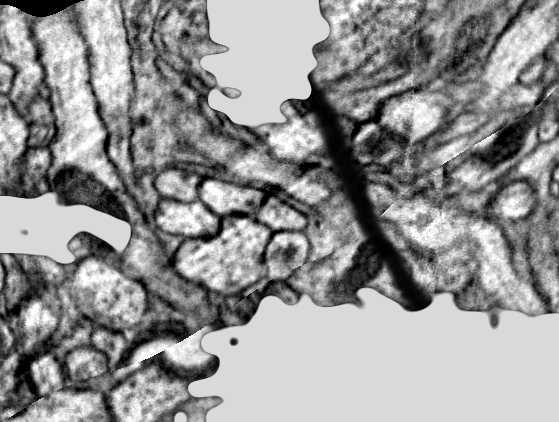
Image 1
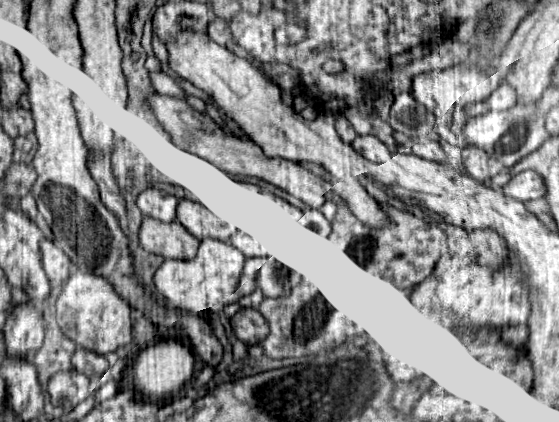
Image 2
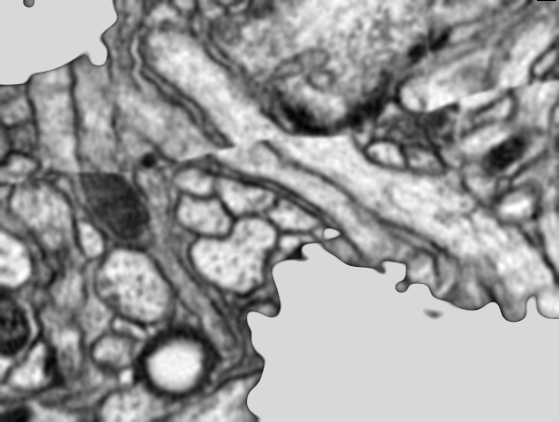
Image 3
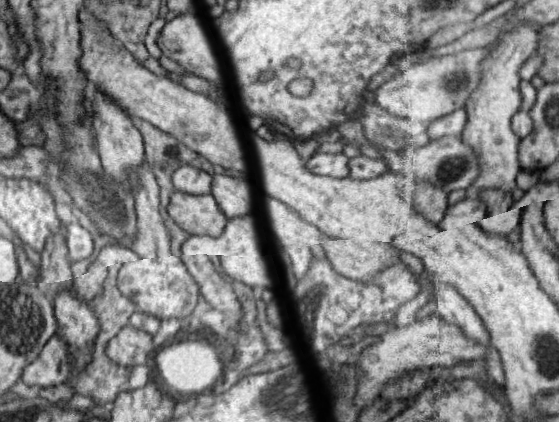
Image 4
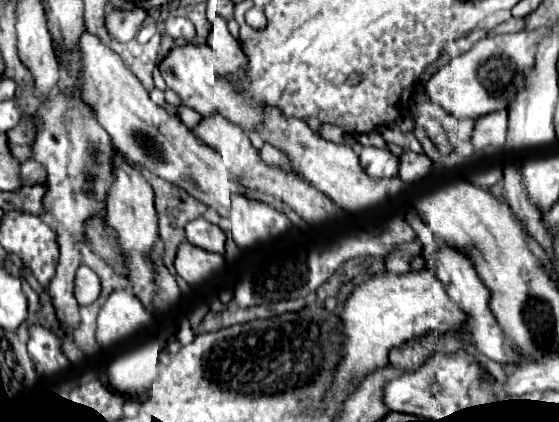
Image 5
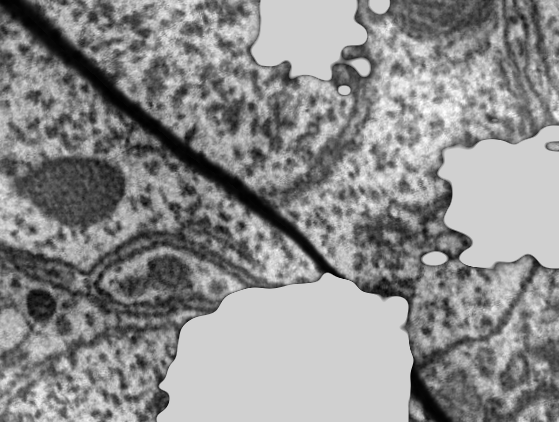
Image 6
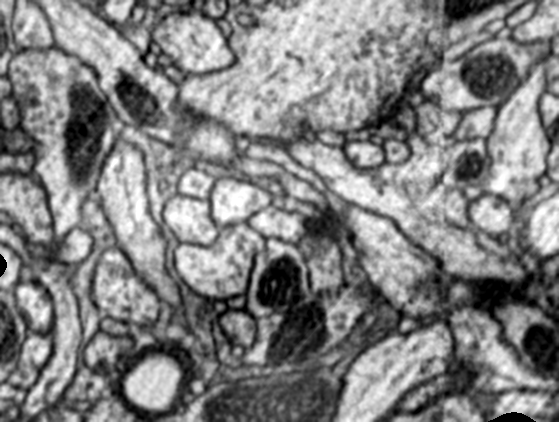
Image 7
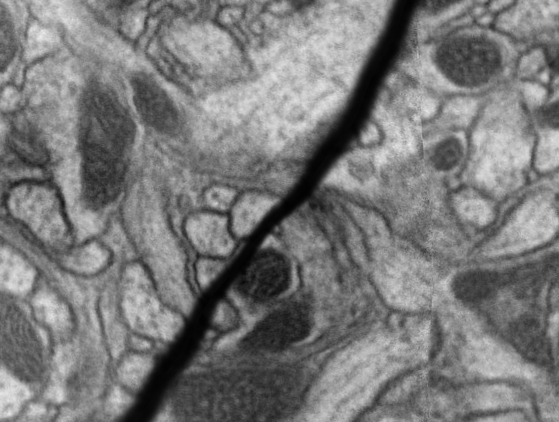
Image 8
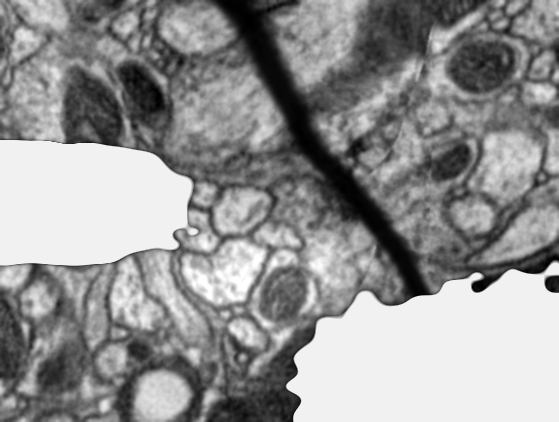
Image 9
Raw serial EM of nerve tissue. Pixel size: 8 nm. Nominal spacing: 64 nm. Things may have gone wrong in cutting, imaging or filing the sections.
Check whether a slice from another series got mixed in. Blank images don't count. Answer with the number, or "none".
6

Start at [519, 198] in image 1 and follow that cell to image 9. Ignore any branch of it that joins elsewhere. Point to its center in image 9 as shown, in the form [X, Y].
[475, 219]

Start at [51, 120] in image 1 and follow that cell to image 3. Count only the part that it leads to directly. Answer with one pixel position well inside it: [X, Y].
[12, 107]

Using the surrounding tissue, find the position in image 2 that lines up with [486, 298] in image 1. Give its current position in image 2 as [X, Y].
[526, 256]

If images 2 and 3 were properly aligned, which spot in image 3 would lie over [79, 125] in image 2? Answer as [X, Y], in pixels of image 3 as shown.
[79, 114]

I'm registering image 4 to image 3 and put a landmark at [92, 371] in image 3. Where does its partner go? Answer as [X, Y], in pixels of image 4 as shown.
[106, 369]

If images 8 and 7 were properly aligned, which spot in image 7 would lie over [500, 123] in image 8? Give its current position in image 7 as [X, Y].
[516, 134]

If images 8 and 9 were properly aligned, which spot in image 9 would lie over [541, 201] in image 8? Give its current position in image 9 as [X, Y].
[547, 203]

